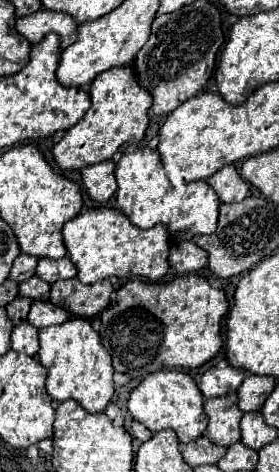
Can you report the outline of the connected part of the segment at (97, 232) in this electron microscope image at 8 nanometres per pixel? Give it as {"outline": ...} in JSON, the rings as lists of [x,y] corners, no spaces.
{"outline":[[[88,209],[78,217],[70,219],[62,227],[62,239],[68,249],[68,259],[76,265],[80,279],[84,285],[92,285],[100,279],[144,279],[150,283],[158,283],[168,271],[168,251],[170,241],[164,225],[156,225],[150,229],[140,229],[124,217],[118,209]]]}

